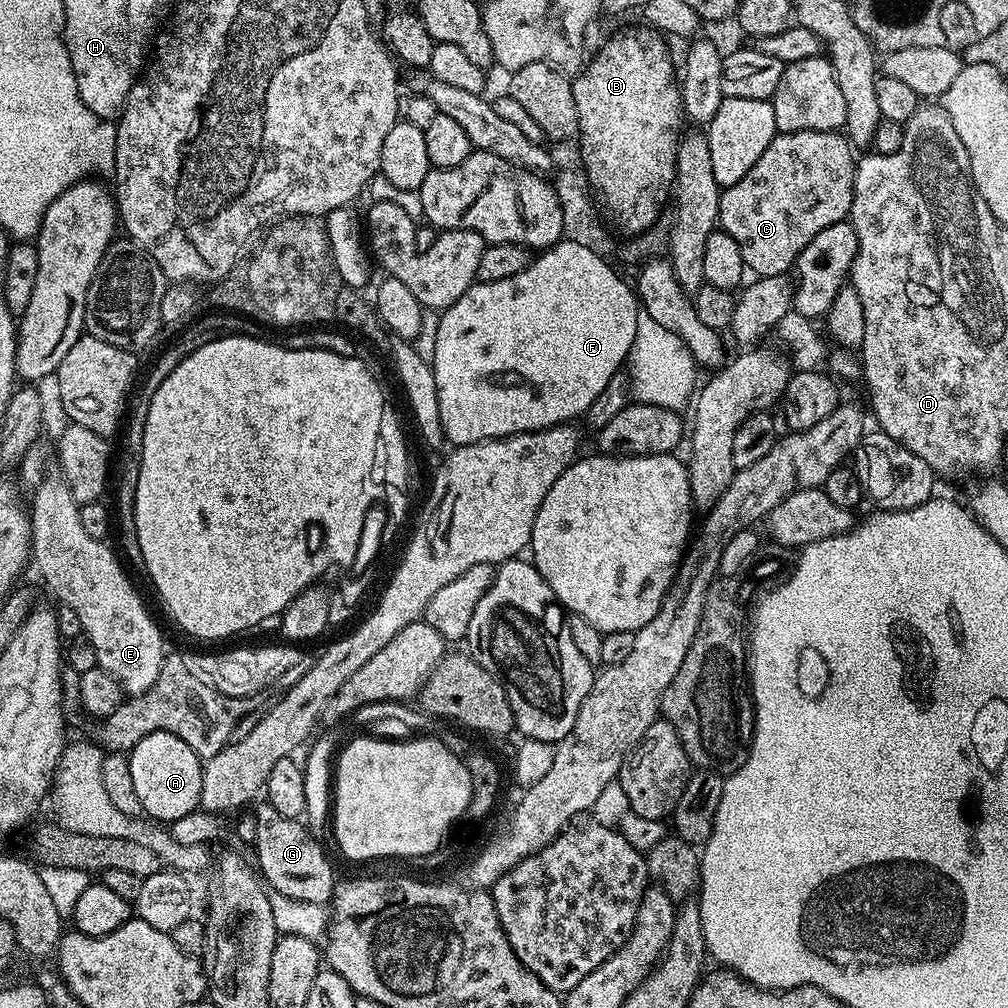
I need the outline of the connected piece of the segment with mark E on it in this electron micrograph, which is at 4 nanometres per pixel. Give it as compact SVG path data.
M52 474L39 484L30 496L30 515L32 517L32 554L34 568L40 571L42 579L57 597L59 603L72 607L82 621L83 636L94 646L94 654L98 654L98 667L106 670L122 685L129 697L140 696L158 678L164 665L166 647L164 636L158 625L152 621L148 608L142 597L136 593L130 577L124 573L125 565L121 557L111 552L103 540L90 538L82 527L80 505L76 503L74 494L70 494L68 484L59 475Z

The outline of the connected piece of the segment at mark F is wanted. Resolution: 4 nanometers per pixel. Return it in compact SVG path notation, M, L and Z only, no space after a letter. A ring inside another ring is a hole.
M561 239L558 243L553 244L551 248L541 251L539 255L533 259L532 265L522 274L514 274L514 278L502 278L502 282L486 282L474 283L466 290L466 294L462 294L462 298L458 298L458 302L454 302L454 306L443 309L439 313L440 321L436 324L436 345L432 348L432 356L430 355L430 363L432 365L432 373L434 374L434 382L438 386L438 410L440 411L440 428L444 431L447 443L452 446L462 444L477 444L483 440L502 440L505 436L515 436L518 432L537 432L543 428L553 428L555 424L566 424L575 421L575 416L583 417L587 413L588 407L594 402L594 398L598 398L598 394L602 394L602 390L606 390L606 382L610 382L610 378L614 378L614 374L621 371L625 367L630 350L634 346L634 330L638 330L638 314L642 311L641 305L638 303L638 297L634 291L633 285L628 284L607 264L608 260L603 256L599 256L594 251L587 249L585 246L578 245L577 242Z

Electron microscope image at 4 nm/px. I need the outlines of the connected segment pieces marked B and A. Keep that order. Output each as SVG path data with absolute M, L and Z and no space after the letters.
M651 26L644 28L624 28L621 32L616 32L612 40L608 40L596 52L596 57L592 61L587 61L588 69L572 80L572 89L574 90L574 102L578 110L578 143L581 150L582 162L585 164L585 173L591 184L591 191L598 197L599 203L604 203L612 211L612 216L616 219L618 227L624 231L624 234L637 234L647 231L653 227L655 221L659 218L661 212L669 203L673 195L673 185L675 184L676 174L676 155L678 154L679 144L682 137L680 123L685 123L684 103L680 101L680 85L678 83L678 72L672 69L672 56L668 53L669 41L657 29Z
M151 732L142 738L127 753L128 760L128 780L132 783L132 792L136 795L136 800L141 804L143 815L157 822L171 822L182 818L186 814L197 811L200 808L200 795L202 794L202 774L204 765L201 757L196 755L182 738L178 738L169 732Z

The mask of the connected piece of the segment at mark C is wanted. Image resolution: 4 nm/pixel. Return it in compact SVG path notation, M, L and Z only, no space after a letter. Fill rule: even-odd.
M781 132L750 166L742 182L721 191L719 227L738 242L749 273L785 275L798 254L810 246L814 234L849 219L857 162L852 151L847 135L840 132Z

